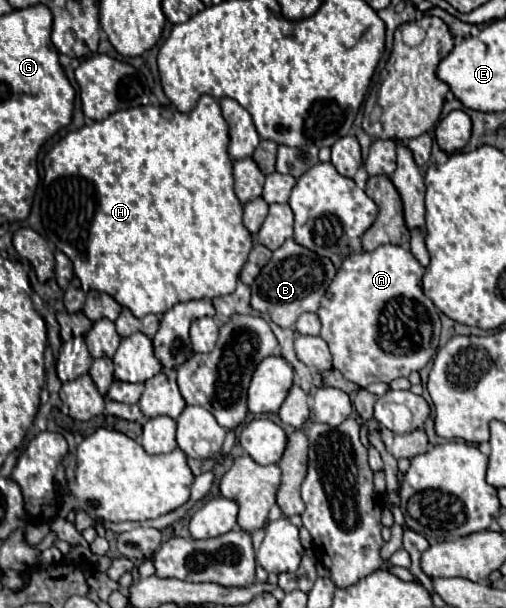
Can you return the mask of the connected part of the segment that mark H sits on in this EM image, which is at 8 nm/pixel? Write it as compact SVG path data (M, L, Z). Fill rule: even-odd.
M201 95L197 105L189 113L179 113L173 107L133 107L125 111L115 111L103 121L95 121L91 125L83 125L77 131L67 133L45 157L43 157L43 189L45 189L45 199L41 203L41 217L43 217L43 227L47 233L47 239L55 245L55 249L63 251L73 267L75 275L81 281L81 287L85 293L89 291L101 291L111 295L119 305L127 307L137 319L155 313L163 315L167 309L171 309L179 301L193 301L193 299L215 299L223 297L235 291L241 267L247 261L247 255L251 251L253 239L249 231L243 227L243 207L239 199L233 193L233 161L227 155L227 123L221 115L219 101L213 99L211 95Z

